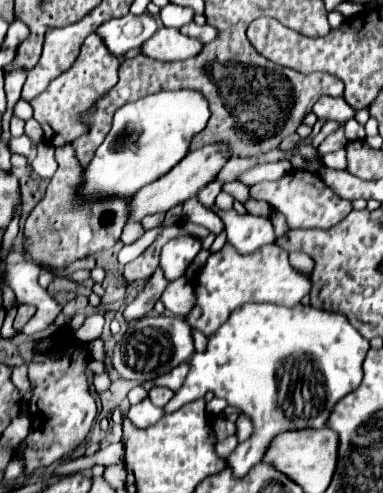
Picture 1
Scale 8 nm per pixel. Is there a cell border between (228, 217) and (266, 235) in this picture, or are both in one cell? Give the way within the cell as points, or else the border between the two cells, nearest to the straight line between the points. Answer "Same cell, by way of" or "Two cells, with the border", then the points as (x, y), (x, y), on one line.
Same cell, by way of (265, 228)

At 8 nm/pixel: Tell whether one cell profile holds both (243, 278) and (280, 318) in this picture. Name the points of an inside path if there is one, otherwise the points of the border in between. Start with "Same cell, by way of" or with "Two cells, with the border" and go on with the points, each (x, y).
Two cells, with the border (208, 338), (216, 333), (218, 329), (221, 329), (222, 325), (230, 318), (230, 315), (242, 305), (274, 304), (288, 308), (301, 303)

